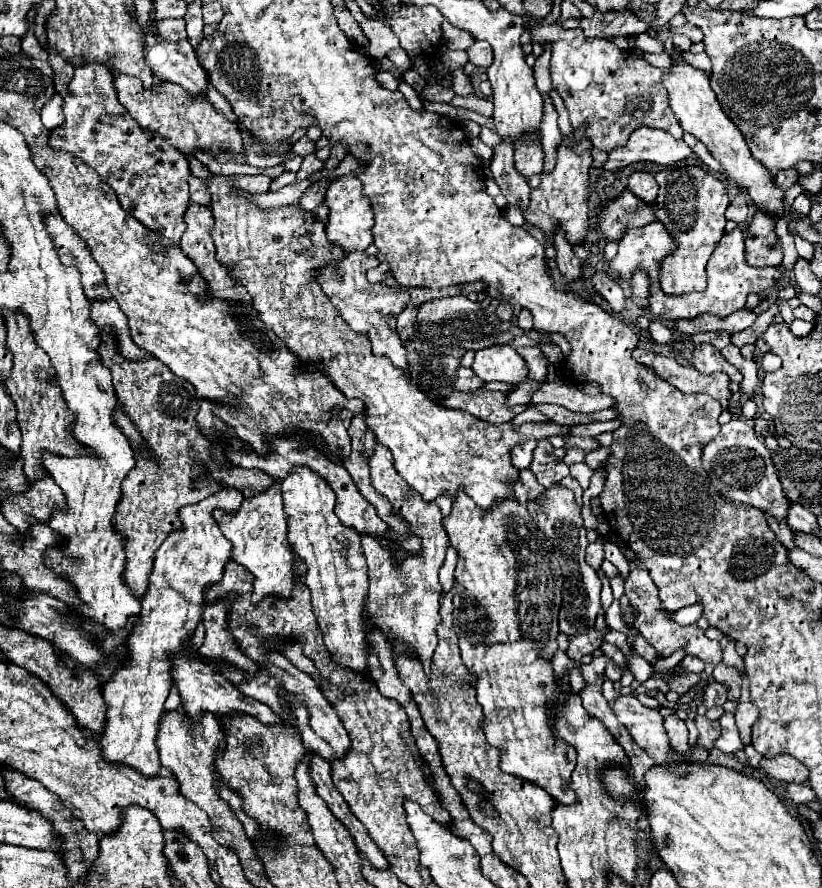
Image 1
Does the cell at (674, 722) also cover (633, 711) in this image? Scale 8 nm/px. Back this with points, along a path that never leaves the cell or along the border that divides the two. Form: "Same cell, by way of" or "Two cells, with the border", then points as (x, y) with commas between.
Two cells, with the border (663, 718), (663, 726), (666, 730), (666, 735), (669, 739), (669, 744), (675, 749), (675, 752), (681, 754)

